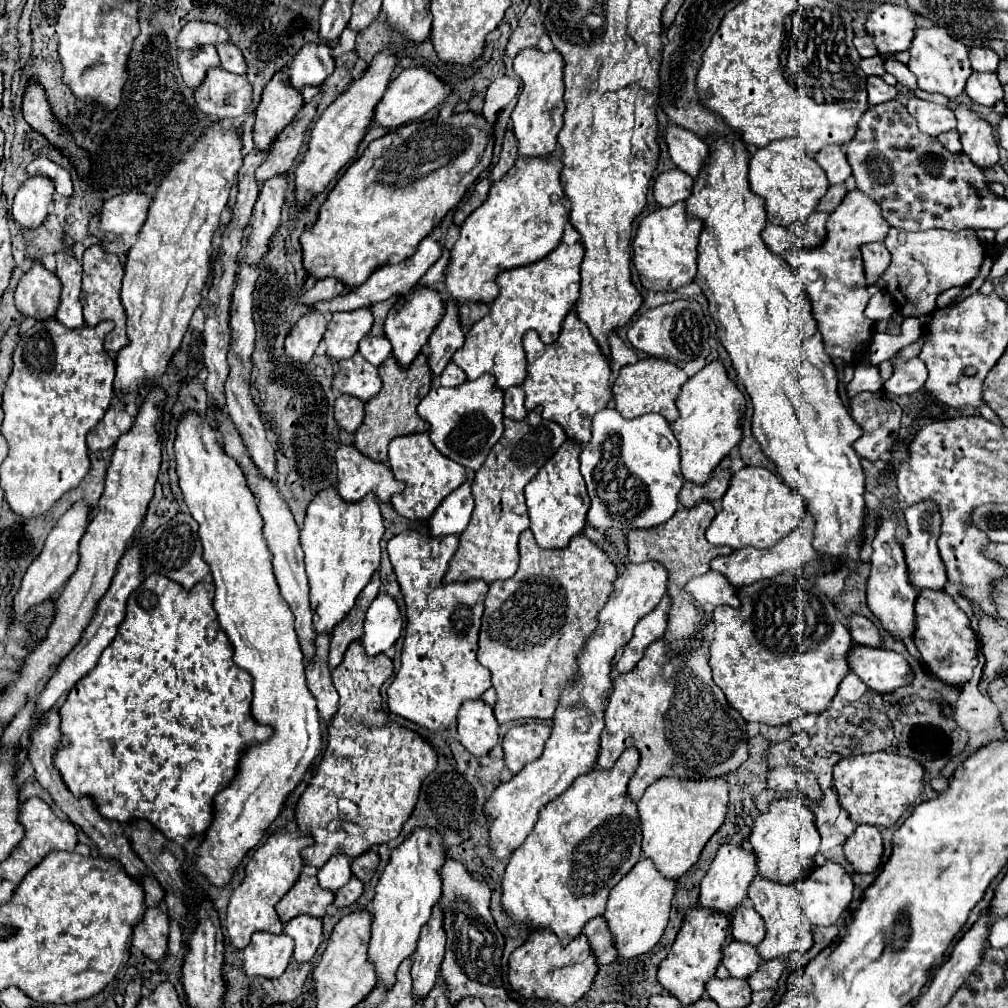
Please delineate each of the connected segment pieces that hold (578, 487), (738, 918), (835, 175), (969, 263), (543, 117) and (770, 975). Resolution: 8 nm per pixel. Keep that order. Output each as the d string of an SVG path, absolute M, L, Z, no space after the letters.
M566 439L564 445L546 461L532 483L526 485L526 507L530 515L530 531L542 549L564 549L576 533L582 533L588 513L588 493L580 475L580 445Z
M738 907L734 911L734 917L732 917L732 937L736 941L742 941L742 943L750 943L750 945L758 945L766 935L766 929L764 929L764 921L760 919L760 915L750 907L750 909L744 909L744 907Z
M838 145L824 147L816 157L818 157L816 159L818 165L826 171L826 177L828 177L830 185L844 183L850 177L850 165L848 165L848 161L844 157L842 147L838 147Z
M890 229L886 237L886 249L892 255L890 267L884 271L882 279L888 283L886 291L898 305L898 311L904 317L920 317L936 309L936 297L950 289L962 287L974 279L984 261L986 249L976 237L976 231L946 231L946 229L928 229L908 233L902 229Z
M524 49L514 59L514 71L522 81L522 93L512 111L512 131L518 141L518 155L522 157L548 157L558 147L558 133L562 129L564 115L564 61L560 53L542 53L538 49Z
M772 959L760 963L758 971L748 977L748 985L752 991L762 991L762 989L776 989L778 979L782 971L788 967L788 959Z

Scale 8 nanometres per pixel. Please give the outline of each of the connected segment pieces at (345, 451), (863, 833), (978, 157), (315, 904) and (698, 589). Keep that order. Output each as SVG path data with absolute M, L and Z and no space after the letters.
M338 445L338 493L344 501L354 503L374 493L378 501L388 503L392 495L404 491L404 483L392 477L390 467L370 461L354 445Z
M858 825L844 843L844 855L858 873L874 873L882 863L882 835L872 825Z
M960 103L954 113L958 119L962 151L974 161L974 165L980 165L980 169L992 169L998 163L998 143L994 139L994 129L978 113L974 113L970 105Z
M304 875L296 881L296 885L278 901L276 913L282 923L290 921L298 915L312 915L312 917L324 917L326 907L334 901L334 893L326 891L318 885L316 877Z
M708 571L696 579L690 579L686 583L686 593L690 593L704 607L706 615L712 613L718 605L740 607L734 585L728 585L726 577L716 571Z

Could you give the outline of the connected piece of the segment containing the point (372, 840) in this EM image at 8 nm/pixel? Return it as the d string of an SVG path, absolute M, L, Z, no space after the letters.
M374 573L330 639L328 665L336 667L336 657L344 655L342 663L332 671L332 685L340 695L340 705L336 717L328 723L326 753L296 805L298 829L314 839L314 845L302 851L302 861L316 869L336 853L354 859L372 845L396 839L416 805L424 777L436 767L436 751L432 745L414 731L390 725L388 715L382 711L380 687L394 673L392 661L386 655L368 657L358 641L362 637L364 615L376 599L378 589L380 577Z

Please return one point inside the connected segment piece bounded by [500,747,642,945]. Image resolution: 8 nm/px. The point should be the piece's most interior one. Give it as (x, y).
(586, 840)

